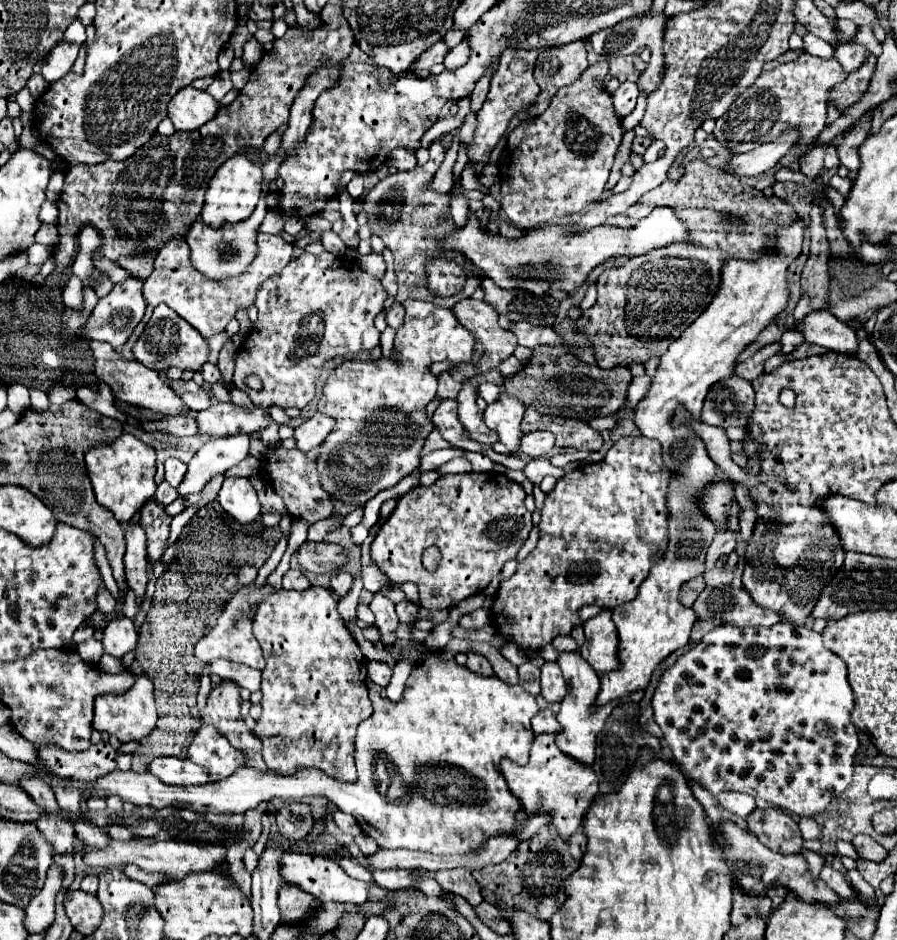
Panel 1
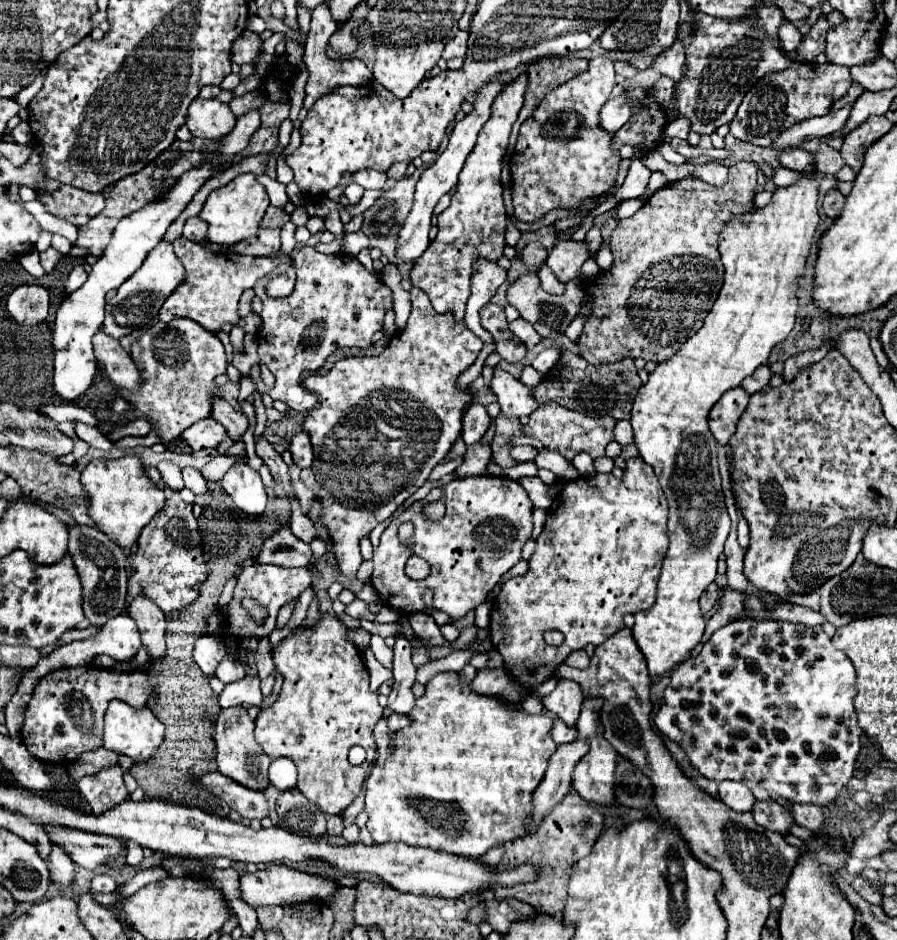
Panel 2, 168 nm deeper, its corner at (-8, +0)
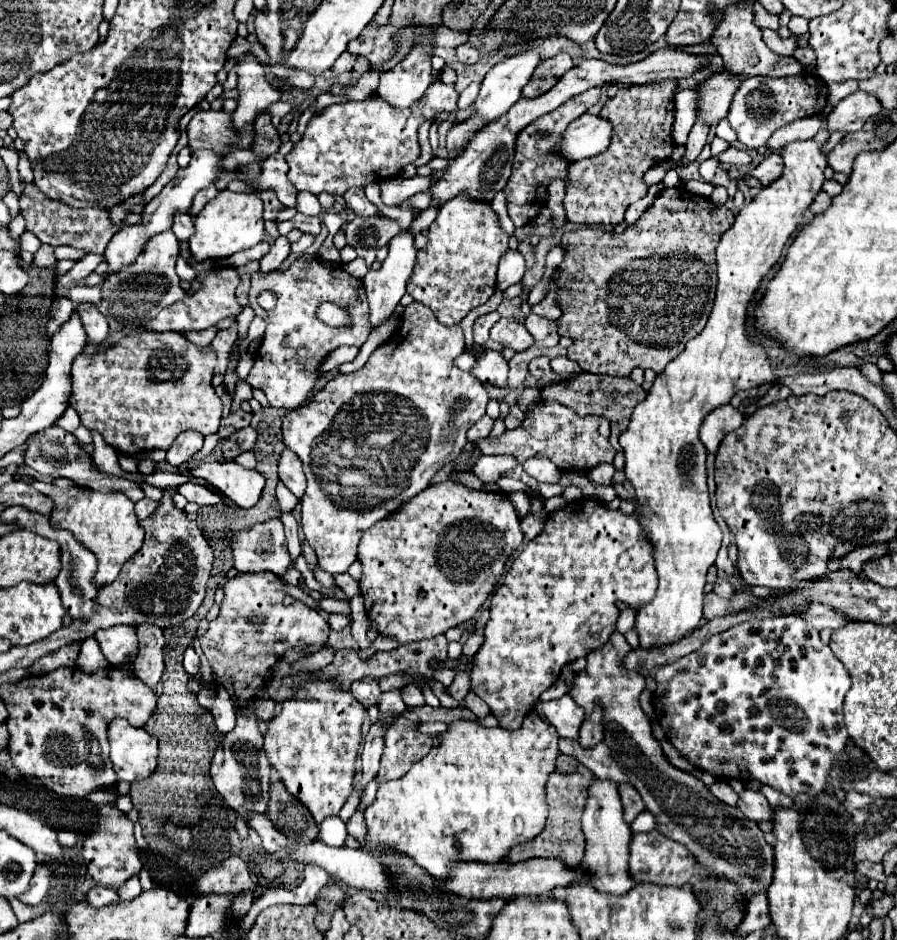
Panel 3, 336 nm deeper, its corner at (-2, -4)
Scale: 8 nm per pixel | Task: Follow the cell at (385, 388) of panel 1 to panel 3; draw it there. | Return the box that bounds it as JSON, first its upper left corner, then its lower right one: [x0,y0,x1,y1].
[282,303,488,575]

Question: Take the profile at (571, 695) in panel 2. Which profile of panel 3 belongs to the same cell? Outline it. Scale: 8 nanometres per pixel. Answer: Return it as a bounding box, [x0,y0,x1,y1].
[536,695,584,741]

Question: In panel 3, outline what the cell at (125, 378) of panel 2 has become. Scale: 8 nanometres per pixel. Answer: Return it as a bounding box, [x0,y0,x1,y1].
[78,305,108,347]

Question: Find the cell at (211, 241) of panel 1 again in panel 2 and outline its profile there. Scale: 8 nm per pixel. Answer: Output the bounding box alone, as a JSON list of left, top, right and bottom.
[184,217,208,243]

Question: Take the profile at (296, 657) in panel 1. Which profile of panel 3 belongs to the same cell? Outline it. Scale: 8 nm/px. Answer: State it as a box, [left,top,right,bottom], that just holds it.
[264,677,366,823]

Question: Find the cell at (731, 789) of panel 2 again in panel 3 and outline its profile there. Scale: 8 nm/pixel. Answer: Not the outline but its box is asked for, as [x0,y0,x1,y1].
[710,781,738,807]

